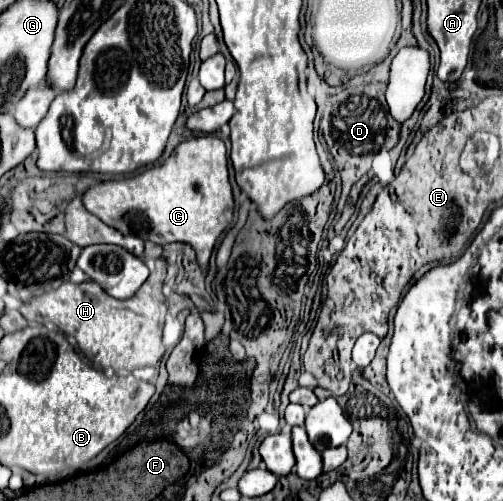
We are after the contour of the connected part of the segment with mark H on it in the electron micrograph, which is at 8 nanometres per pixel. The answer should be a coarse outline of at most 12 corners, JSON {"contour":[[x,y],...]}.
{"contour":[[166,260],[128,300],[68,279],[20,306],[96,368],[164,356]]}

